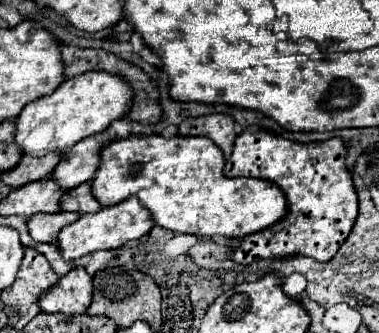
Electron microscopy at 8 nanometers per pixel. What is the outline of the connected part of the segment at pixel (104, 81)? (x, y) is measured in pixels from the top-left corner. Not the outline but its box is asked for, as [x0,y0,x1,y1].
[16,71,134,155]

